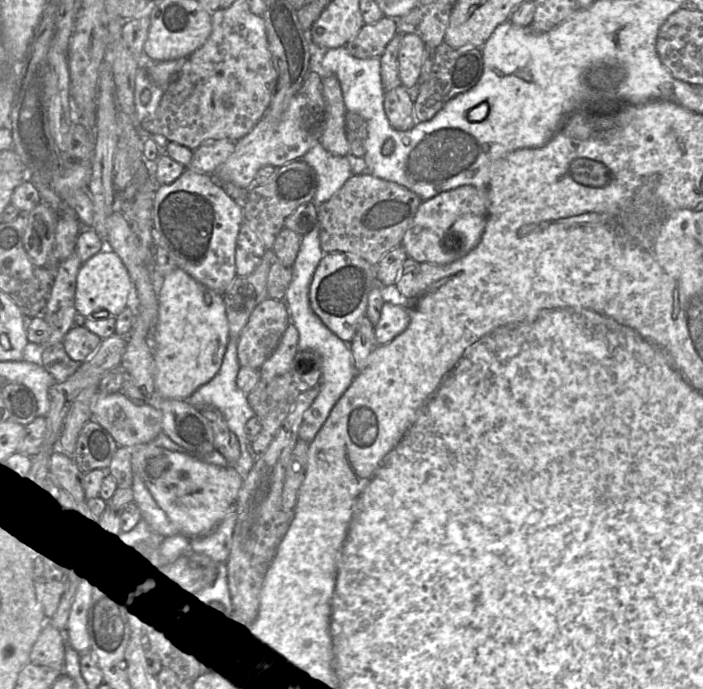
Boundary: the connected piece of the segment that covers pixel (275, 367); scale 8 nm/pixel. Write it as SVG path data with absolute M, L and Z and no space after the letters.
M290 322L278 346L259 369L260 379L271 379L290 372L292 362L298 352L298 341L299 332Z

